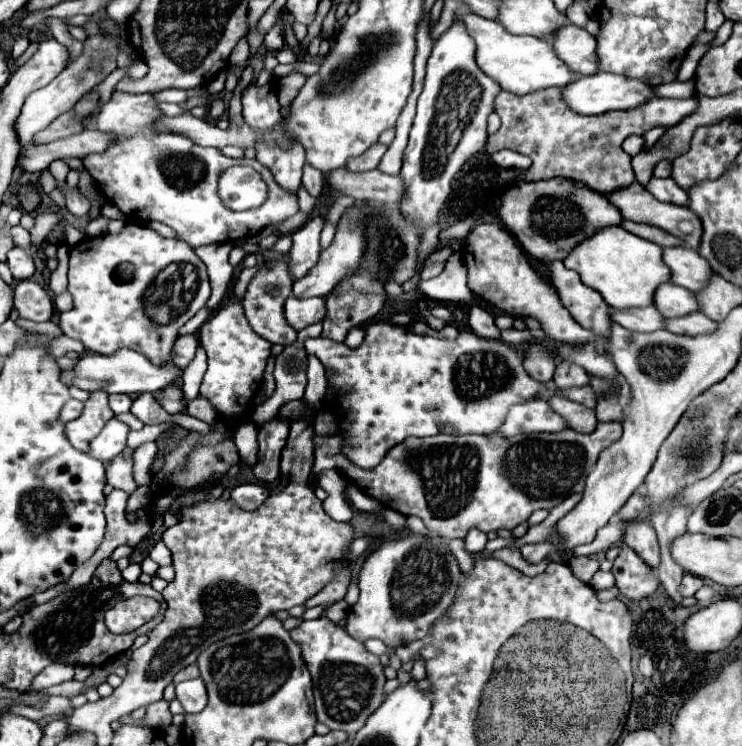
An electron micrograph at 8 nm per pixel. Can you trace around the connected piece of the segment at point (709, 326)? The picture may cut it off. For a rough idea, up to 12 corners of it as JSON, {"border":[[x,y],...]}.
{"border":[[700,312],[666,318],[674,334],[696,336],[714,330],[716,322]]}

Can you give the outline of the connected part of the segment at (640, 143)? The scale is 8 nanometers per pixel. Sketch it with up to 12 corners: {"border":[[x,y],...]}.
{"border":[[628,136],[622,148],[630,156],[644,150],[642,136]]}

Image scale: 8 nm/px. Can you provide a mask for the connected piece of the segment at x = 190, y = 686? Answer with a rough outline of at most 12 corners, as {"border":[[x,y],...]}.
{"border":[[202,678],[176,684],[176,698],[190,714],[208,702]]}

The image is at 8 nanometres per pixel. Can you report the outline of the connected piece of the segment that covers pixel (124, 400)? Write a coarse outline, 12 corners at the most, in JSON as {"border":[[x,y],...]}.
{"border":[[126,394],[108,396],[116,416],[128,412],[132,406]]}

